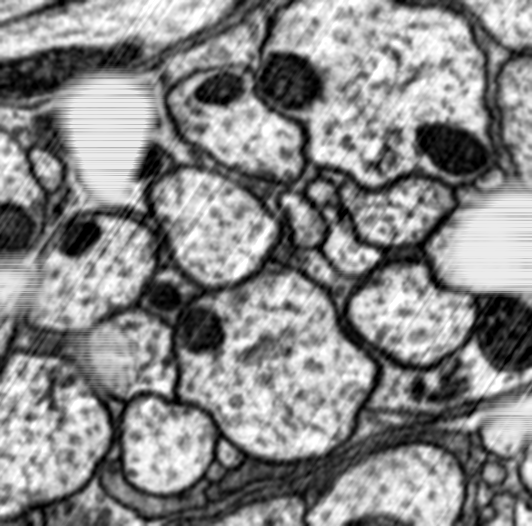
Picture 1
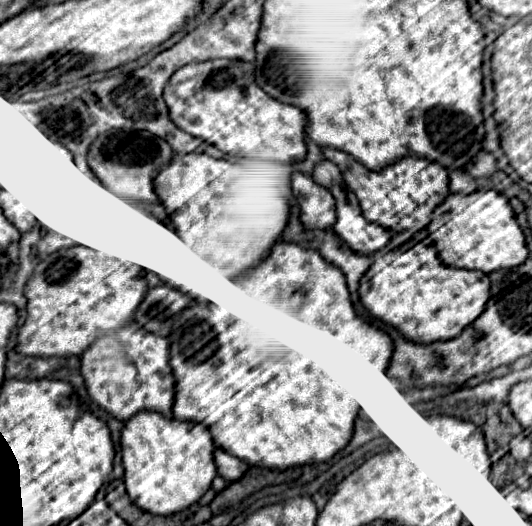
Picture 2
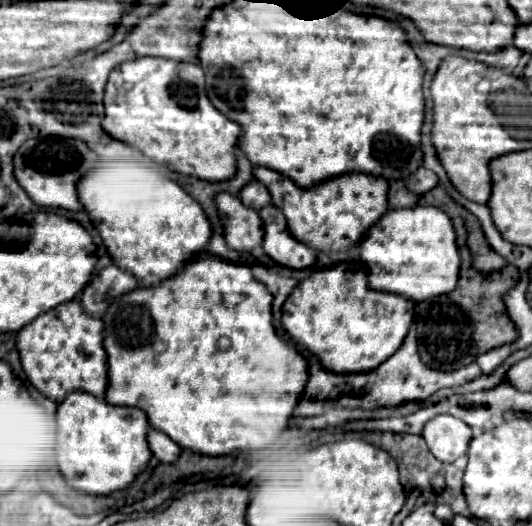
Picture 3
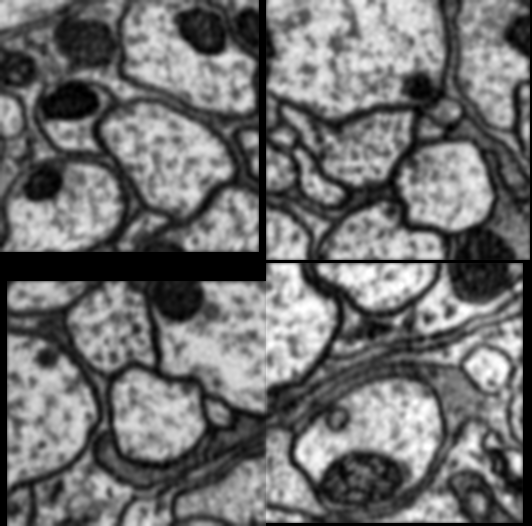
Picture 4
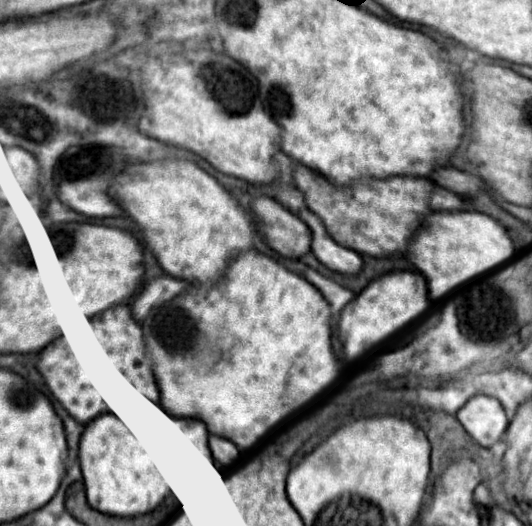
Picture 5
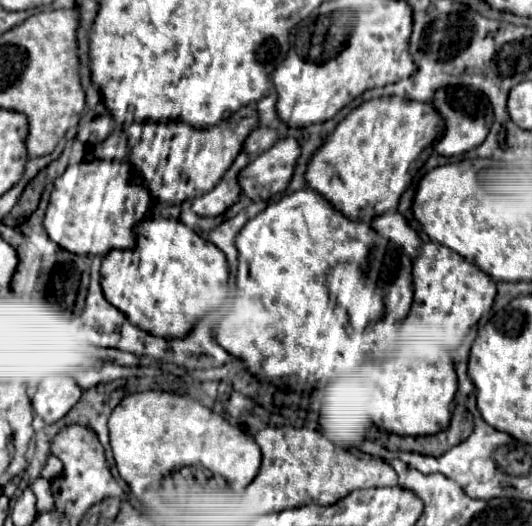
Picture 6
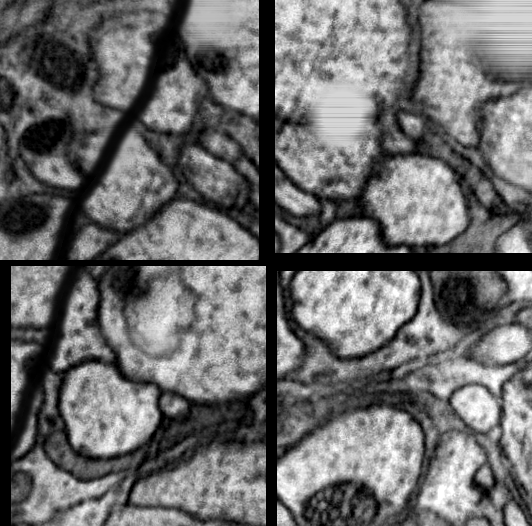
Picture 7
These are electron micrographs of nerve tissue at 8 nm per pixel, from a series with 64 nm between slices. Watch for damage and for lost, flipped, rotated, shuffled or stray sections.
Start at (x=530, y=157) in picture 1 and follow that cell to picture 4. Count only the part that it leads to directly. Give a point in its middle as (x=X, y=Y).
(x=503, y=43)

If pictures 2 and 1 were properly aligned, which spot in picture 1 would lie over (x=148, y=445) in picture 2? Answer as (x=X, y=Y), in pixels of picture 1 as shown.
(x=145, y=425)

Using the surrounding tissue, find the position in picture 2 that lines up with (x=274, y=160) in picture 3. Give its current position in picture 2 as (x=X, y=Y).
(x=338, y=139)

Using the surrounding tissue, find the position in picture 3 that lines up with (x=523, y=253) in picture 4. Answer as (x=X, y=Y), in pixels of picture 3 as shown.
(x=482, y=323)

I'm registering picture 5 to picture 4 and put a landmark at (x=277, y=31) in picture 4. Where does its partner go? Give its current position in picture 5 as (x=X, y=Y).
(x=301, y=95)

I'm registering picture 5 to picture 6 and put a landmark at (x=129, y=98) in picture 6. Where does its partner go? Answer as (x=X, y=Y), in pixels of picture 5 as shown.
(x=414, y=149)

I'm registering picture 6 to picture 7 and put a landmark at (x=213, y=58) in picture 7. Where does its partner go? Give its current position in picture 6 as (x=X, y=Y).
(x=265, y=51)

